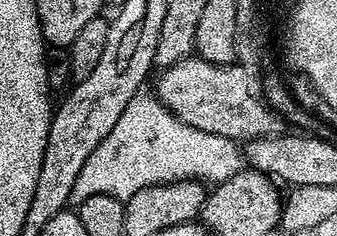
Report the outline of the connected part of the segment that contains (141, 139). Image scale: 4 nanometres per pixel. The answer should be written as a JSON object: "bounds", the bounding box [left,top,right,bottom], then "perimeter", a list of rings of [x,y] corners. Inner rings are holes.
{"bounds":[70,92,243,206],"perimeter":[[[141,92],[133,96],[122,117],[115,122],[114,129],[111,130],[110,134],[107,134],[107,137],[103,138],[103,142],[95,148],[94,153],[85,161],[83,170],[79,172],[75,186],[72,187],[70,200],[72,205],[79,206],[91,195],[101,193],[126,200],[151,184],[168,184],[171,181],[196,179],[218,184],[242,171],[243,152],[236,141],[187,126],[181,119],[171,114],[156,97],[150,96],[149,98],[145,95],[146,93]]]}

